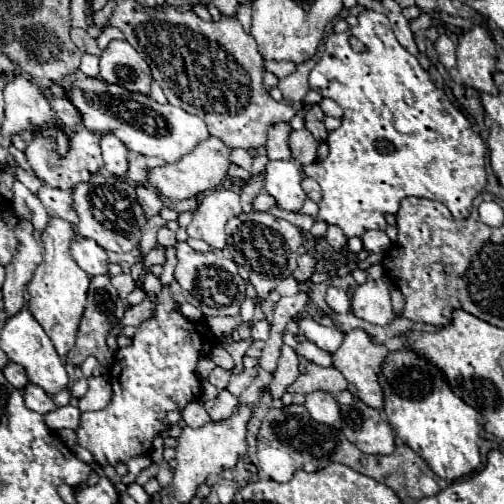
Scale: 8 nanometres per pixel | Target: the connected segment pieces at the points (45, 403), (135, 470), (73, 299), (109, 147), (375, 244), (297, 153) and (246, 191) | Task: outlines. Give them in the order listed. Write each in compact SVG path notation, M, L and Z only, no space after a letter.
M27 384L23 388L23 400L25 400L25 406L29 410L39 412L39 414L47 414L47 412L55 410L55 404L53 404L51 396L47 396L45 390L35 386L35 384Z
M143 454L143 456L133 456L129 462L127 462L127 474L125 476L121 476L121 484L131 484L131 482L135 482L135 478L139 476L139 472L143 470L143 468L147 468L151 464L151 458L147 456L147 454Z
M61 218L49 220L47 228L41 234L43 262L37 266L31 282L27 284L27 292L29 292L27 308L31 308L31 314L35 316L35 320L43 324L43 330L47 332L47 336L51 336L51 342L55 344L55 350L61 358L65 358L75 344L75 336L79 330L79 320L85 310L85 298L87 298L87 288L91 280L69 254L69 242L73 236L75 236L75 230L69 222Z
M107 134L107 136L101 138L101 150L103 150L105 170L109 174L115 174L115 176L125 176L125 172L127 172L127 154L129 154L125 144L119 138L115 138L113 134Z
M367 230L367 232L361 236L361 240L363 240L365 252L379 252L379 250L389 248L389 238L387 238L387 234L381 232L381 230Z
M305 128L291 132L291 136L289 136L289 148L291 148L293 160L299 162L301 166L313 164L317 160L317 146L319 146L319 142Z
M265 174L253 176L253 178L241 188L241 208L243 208L243 212L251 212L251 210L253 210L251 202L253 202L253 198L255 198L257 194L261 194L261 190L263 190L263 176L265 176Z

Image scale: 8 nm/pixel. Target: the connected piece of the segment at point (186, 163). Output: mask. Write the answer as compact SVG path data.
M209 136L207 140L199 142L187 156L183 156L175 164L151 168L147 172L147 184L153 186L159 192L159 196L173 200L173 202L187 200L191 196L199 196L223 182L223 178L227 176L227 168L229 168L227 156L229 156L229 148L219 138Z

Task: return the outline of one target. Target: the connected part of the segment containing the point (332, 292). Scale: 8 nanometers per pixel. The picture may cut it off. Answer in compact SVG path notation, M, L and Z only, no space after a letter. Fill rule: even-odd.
M329 286L325 302L329 304L329 308L333 312L347 312L349 310L349 296L345 290L341 290L337 286Z

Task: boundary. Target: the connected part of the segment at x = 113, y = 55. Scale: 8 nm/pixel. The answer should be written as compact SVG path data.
M111 40L101 54L101 78L127 88L129 92L149 94L151 70L139 52L125 40Z

